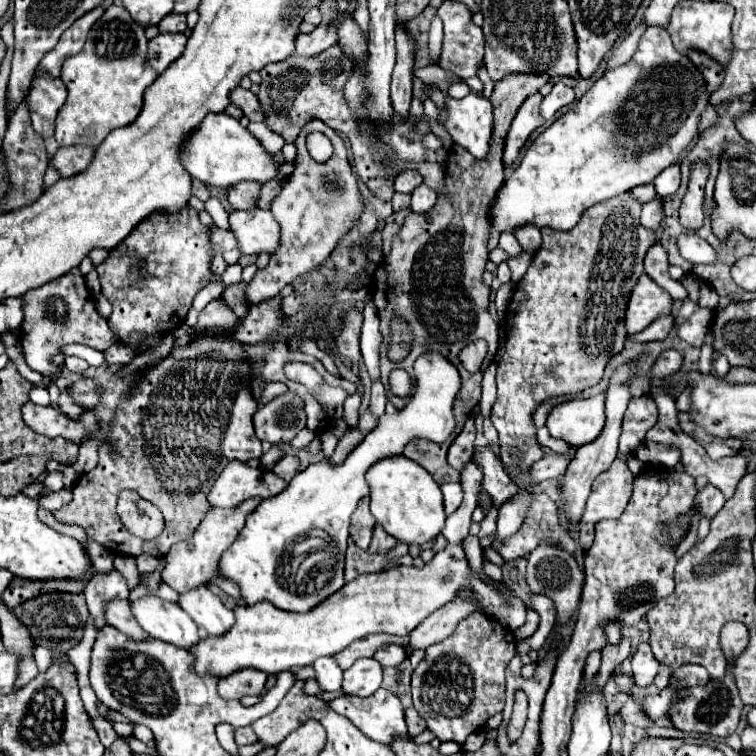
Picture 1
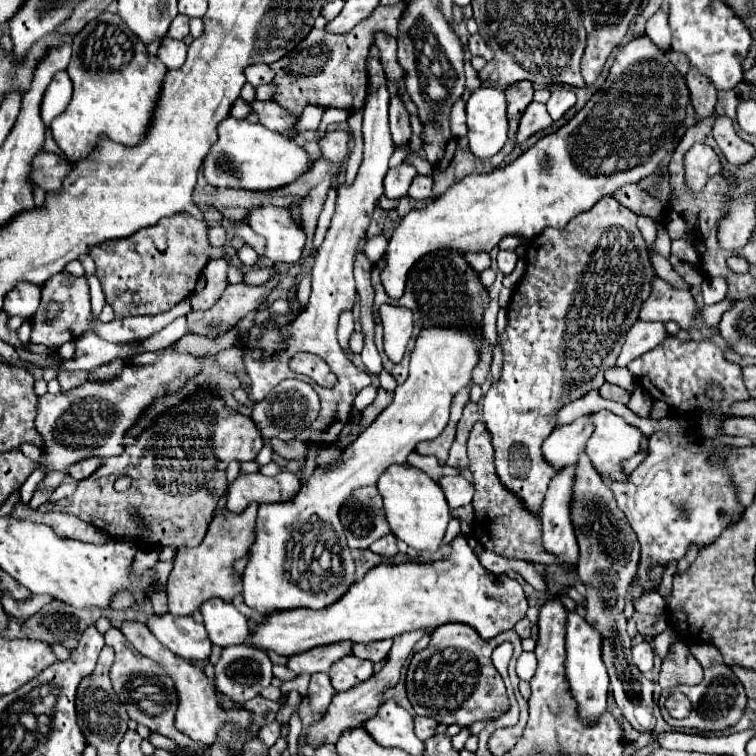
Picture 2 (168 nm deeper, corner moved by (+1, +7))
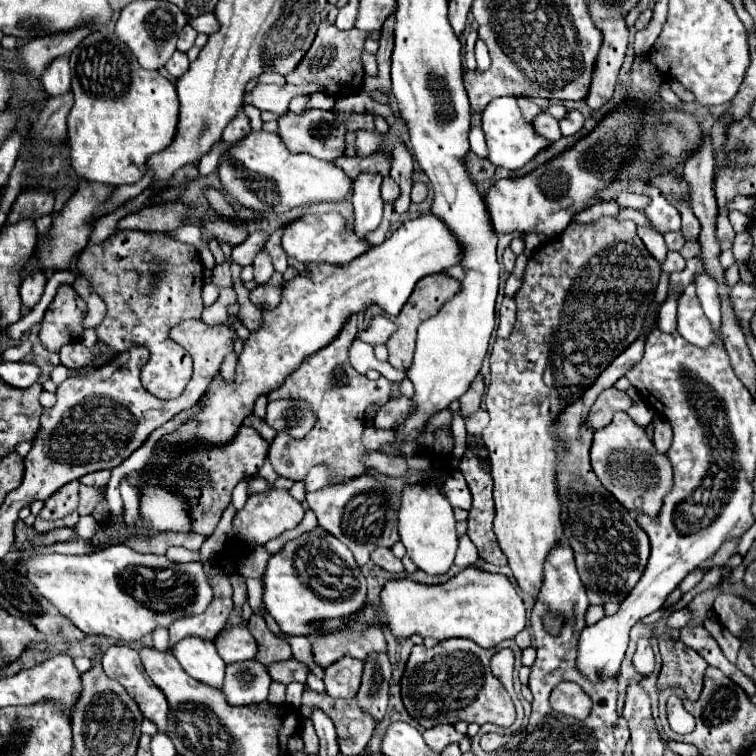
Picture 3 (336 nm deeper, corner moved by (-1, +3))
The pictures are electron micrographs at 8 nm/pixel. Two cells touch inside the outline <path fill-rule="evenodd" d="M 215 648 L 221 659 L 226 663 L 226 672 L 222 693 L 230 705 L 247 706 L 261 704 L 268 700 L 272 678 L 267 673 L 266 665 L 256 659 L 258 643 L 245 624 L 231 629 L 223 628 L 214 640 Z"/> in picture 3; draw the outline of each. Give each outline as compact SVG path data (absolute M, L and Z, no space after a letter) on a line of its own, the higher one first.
M245 624L231 629L223 628L217 634L214 644L226 665L255 659L258 653L258 643Z
M256 658L226 665L222 693L230 705L247 706L268 700L272 678Z

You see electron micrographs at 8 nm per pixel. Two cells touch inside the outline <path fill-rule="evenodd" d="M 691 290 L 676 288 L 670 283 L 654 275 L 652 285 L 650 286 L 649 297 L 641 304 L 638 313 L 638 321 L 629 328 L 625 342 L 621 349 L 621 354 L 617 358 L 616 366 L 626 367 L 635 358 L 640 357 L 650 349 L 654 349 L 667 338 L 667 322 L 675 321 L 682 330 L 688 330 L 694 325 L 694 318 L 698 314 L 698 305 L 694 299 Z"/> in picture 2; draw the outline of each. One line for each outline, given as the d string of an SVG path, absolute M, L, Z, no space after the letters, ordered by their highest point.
M654 275L649 297L641 304L638 320L646 322L675 321L682 330L694 325L698 305L691 290L676 288Z
M635 321L625 336L625 342L621 354L617 358L616 366L626 367L635 358L660 345L667 336L667 328L665 323L661 321Z

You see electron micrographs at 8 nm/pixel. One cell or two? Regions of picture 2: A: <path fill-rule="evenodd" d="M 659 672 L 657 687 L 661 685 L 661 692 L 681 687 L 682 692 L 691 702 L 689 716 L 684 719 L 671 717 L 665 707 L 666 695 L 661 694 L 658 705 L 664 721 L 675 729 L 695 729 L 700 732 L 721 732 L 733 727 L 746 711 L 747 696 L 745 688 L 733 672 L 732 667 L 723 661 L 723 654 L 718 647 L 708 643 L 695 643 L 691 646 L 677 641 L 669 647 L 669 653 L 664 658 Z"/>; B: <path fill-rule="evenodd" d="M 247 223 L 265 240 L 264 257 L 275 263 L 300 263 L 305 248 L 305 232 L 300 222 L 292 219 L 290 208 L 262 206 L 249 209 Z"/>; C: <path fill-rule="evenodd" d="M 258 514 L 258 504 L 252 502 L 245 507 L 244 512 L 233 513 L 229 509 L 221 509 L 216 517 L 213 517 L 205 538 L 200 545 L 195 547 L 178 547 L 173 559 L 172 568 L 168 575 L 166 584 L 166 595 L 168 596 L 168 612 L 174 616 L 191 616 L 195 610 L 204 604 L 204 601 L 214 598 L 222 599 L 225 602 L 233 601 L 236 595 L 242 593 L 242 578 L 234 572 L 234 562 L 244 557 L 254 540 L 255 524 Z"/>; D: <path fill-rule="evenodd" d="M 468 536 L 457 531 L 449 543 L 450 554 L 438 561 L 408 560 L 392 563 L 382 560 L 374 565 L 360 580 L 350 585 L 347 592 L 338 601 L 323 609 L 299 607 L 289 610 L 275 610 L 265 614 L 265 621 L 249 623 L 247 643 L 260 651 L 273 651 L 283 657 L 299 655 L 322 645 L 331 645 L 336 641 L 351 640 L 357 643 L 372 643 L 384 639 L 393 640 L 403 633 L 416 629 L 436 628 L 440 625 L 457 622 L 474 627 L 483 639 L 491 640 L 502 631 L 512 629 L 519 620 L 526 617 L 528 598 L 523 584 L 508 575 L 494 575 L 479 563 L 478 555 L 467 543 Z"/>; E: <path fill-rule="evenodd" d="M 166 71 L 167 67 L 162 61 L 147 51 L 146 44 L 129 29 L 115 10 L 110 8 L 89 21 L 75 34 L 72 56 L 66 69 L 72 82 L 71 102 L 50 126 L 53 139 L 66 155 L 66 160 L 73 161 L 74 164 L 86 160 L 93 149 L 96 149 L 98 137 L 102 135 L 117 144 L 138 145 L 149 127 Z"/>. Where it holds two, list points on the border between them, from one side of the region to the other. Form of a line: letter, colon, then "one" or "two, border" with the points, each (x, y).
A: two, border (690, 646), (689, 651), (703, 670), (703, 677), (696, 684), (683, 685), (681, 687)
B: one
C: one
D: one
E: one

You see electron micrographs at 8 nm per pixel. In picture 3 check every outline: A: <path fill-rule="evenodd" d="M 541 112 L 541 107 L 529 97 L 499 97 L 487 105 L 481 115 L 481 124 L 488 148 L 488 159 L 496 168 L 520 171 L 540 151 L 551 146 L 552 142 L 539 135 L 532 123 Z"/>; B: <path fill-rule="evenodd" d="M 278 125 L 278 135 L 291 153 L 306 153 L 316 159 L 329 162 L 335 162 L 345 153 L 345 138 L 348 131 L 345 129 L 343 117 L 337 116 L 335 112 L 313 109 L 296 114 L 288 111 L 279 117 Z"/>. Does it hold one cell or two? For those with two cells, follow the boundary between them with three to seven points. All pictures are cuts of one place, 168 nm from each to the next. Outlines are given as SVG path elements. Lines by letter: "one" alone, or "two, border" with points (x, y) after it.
A: two, border (517, 98), (516, 101), (523, 116), (531, 122)
B: one

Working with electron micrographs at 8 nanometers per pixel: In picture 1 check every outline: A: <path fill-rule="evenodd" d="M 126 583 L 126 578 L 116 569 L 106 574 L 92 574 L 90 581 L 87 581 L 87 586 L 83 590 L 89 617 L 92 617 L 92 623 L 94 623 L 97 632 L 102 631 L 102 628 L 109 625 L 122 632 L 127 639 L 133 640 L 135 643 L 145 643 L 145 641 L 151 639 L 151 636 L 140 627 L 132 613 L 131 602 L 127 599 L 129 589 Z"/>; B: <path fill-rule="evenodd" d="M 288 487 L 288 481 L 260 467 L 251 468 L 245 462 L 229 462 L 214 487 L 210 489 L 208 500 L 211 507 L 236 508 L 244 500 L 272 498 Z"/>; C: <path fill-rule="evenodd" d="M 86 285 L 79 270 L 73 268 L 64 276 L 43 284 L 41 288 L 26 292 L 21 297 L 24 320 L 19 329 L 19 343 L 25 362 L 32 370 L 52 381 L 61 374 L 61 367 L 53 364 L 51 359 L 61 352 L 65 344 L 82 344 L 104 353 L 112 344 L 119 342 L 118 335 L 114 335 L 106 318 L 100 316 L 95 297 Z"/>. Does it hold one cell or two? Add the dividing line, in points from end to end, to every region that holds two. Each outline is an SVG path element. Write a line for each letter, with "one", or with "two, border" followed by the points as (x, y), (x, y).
A: two, border (126, 599), (114, 599), (105, 607), (104, 615), (108, 624)
B: one
C: one

